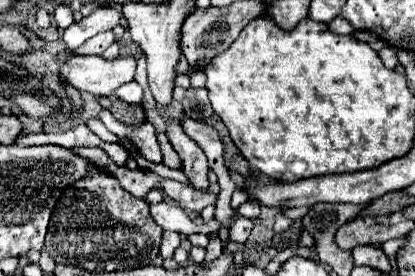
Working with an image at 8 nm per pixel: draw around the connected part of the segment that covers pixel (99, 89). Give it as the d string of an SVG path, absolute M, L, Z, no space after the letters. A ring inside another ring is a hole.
M72 56L56 72L60 88L74 86L80 92L94 96L110 96L118 86L134 80L136 60L132 56L120 56L116 60L104 60L102 56Z

